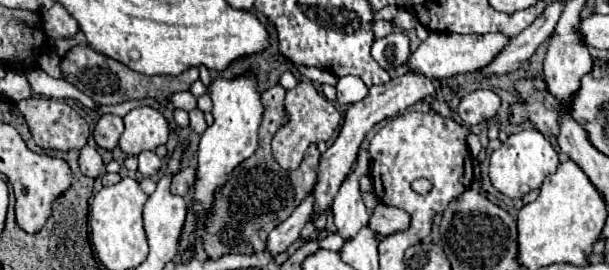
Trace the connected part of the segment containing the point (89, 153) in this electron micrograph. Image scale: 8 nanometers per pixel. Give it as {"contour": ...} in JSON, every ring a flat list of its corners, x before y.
{"contour":[[86,144,80,150,79,167,86,176,96,178,96,176,100,174,100,170,104,170,104,162,102,162,102,158,100,158,98,150]]}

